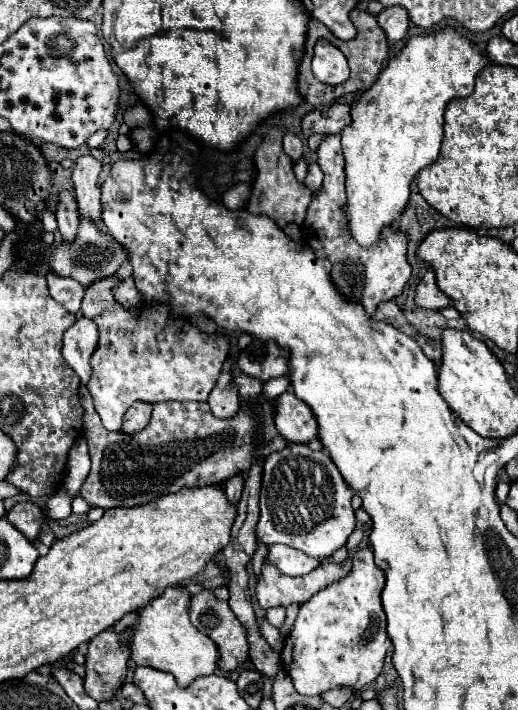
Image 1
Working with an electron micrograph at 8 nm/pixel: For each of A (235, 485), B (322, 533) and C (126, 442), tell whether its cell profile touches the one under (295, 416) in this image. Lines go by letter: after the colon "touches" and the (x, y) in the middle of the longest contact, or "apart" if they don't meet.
A: apart
B: touches (298, 443)
C: touches (275, 424)

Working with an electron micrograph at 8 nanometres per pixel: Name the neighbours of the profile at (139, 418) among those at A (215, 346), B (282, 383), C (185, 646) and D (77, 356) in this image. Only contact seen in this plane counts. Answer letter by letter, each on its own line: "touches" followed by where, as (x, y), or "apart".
A: touches (129, 407)
B: apart
C: apart
D: apart

